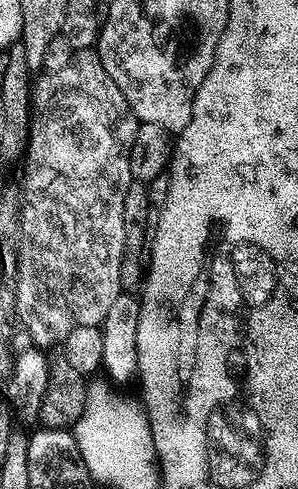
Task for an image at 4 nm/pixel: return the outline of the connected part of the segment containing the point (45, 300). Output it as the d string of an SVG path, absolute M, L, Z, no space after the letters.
M77 50L77 51L74 51L74 54L73 54L73 57L72 57L72 58L71 58L71 62L67 62L67 66L63 66L63 70L55 70L55 71L54 71L54 72L45 72L45 73L44 73L44 74L41 74L41 75L38 75L38 76L37 76L37 77L36 77L36 80L35 80L35 83L34 83L34 84L33 84L33 85L32 85L32 88L31 88L31 119L30 119L30 122L29 122L29 127L28 127L28 143L27 143L27 152L28 152L28 150L29 150L29 154L28 154L28 155L27 155L27 156L26 156L26 158L25 158L25 160L26 160L26 162L25 162L25 192L24 192L24 188L23 188L23 203L22 203L22 204L21 204L21 205L20 205L20 208L19 208L19 219L20 219L20 221L21 221L21 230L20 230L20 233L19 233L19 243L18 243L18 246L17 246L17 317L16 317L16 319L17 319L17 320L18 320L18 321L19 321L19 324L20 324L20 322L21 322L21 324L22 324L22 326L23 326L23 327L25 327L25 332L26 332L26 334L27 334L27 335L29 335L29 341L28 341L28 343L29 343L29 344L30 344L30 345L33 345L33 346L36 346L36 347L37 347L37 348L38 348L38 349L41 349L41 350L50 350L50 349L49 349L49 348L53 348L53 347L55 347L55 346L56 346L56 344L57 344L57 347L58 347L58 346L61 346L61 345L64 345L64 342L65 342L65 339L66 339L66 338L67 338L67 334L71 334L71 330L75 330L75 329L76 329L76 328L78 328L78 327L79 327L79 326L100 326L100 325L101 325L101 324L102 324L102 323L103 323L103 322L104 322L104 321L105 321L105 319L106 319L106 318L107 318L107 310L108 310L108 308L109 308L109 307L110 307L110 306L111 306L111 305L112 305L112 303L114 303L114 302L115 302L115 298L119 298L119 297L120 297L120 296L121 296L121 295L123 295L123 289L122 289L122 286L121 286L121 283L120 283L120 282L119 282L119 266L120 266L120 265L121 265L121 263L122 263L122 262L123 262L123 250L124 250L124 249L125 249L125 223L124 223L124 222L123 222L123 198L127 198L127 190L128 190L128 189L129 189L129 186L130 186L130 184L132 184L132 183L134 183L134 178L133 178L133 175L132 175L132 174L131 174L131 162L130 162L130 161L129 161L129 155L130 155L130 154L131 154L131 146L132 146L132 145L133 145L133 143L134 143L134 142L135 142L135 134L136 134L136 133L137 133L137 125L138 125L138 123L139 123L139 121L138 121L138 119L137 119L137 117L136 117L136 116L134 116L134 114L133 114L133 111L131 111L131 110L130 110L130 109L129 109L129 103L128 103L128 102L127 102L127 98L123 98L123 90L119 90L119 86L115 86L115 82L111 82L111 78L107 78L107 72L106 72L106 71L105 71L105 70L103 70L103 66L102 66L102 65L101 65L101 63L100 63L100 62L99 62L99 58L98 58L98 57L97 57L97 54L96 54L96 51L93 51L93 50Z

